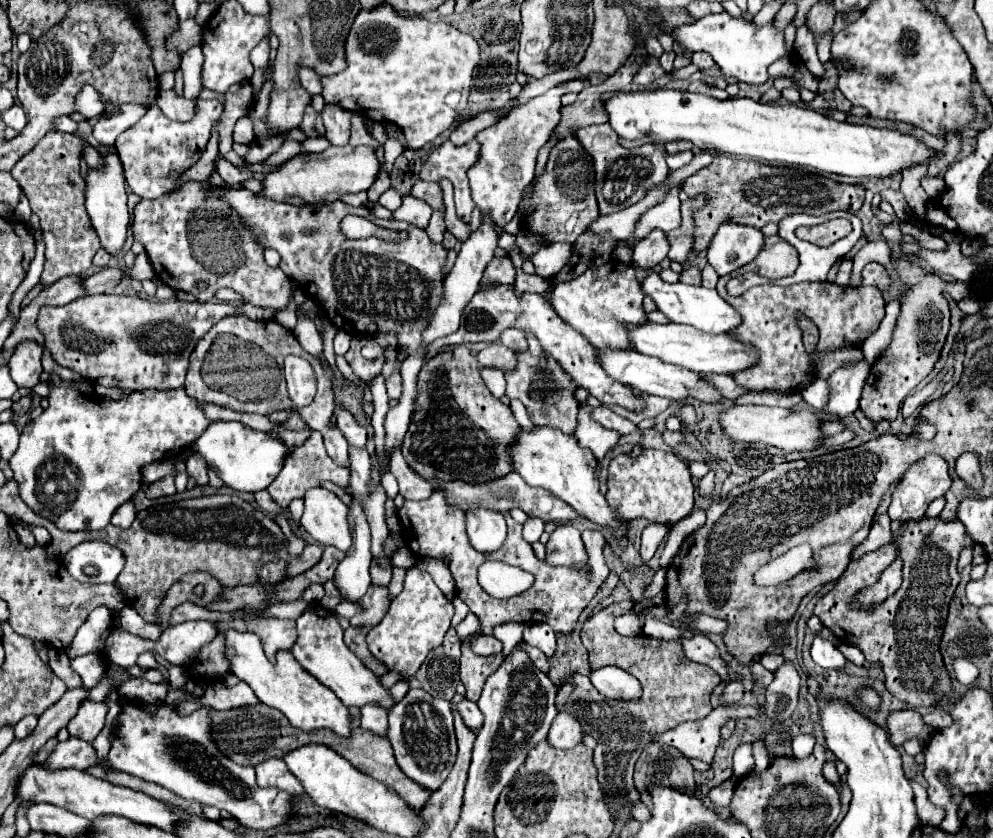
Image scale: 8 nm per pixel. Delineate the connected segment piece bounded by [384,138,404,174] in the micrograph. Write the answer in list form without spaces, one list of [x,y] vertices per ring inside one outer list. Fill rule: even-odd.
[[[388,138],[388,140],[386,140],[386,144],[384,144],[384,156],[386,156],[386,170],[388,170],[388,174],[390,174],[390,170],[392,170],[394,160],[396,160],[402,152],[404,152],[404,146],[402,146],[400,140],[396,140],[396,138]]]

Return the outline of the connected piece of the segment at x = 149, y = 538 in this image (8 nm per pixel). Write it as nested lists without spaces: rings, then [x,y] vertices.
[[[200,496],[170,504],[154,504],[146,510],[140,510],[134,524],[130,528],[116,528],[108,524],[98,531],[64,532],[54,524],[48,530],[52,534],[52,542],[46,546],[46,552],[56,560],[64,558],[70,548],[84,540],[104,540],[110,546],[122,550],[126,566],[118,574],[116,584],[120,592],[126,596],[126,602],[146,620],[156,620],[156,608],[160,606],[164,594],[186,572],[196,572],[204,568],[212,572],[224,586],[234,588],[242,584],[254,584],[258,580],[258,572],[266,562],[286,560],[286,574],[296,576],[312,568],[320,556],[322,548],[318,544],[306,546],[300,556],[292,556],[288,552],[288,538],[280,530],[280,526],[266,516],[262,510],[254,508],[246,500],[238,496]]]

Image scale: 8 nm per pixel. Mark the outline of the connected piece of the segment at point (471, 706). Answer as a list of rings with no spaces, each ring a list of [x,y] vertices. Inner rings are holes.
[[[462,700],[460,704],[456,704],[456,710],[462,714],[464,724],[472,730],[480,730],[484,724],[484,714],[480,712],[480,708],[472,702],[472,700]]]

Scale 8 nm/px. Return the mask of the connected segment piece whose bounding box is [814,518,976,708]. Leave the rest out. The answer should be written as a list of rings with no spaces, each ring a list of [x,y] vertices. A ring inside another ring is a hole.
[[[922,518],[916,522],[904,522],[892,544],[850,562],[836,586],[820,596],[814,606],[814,614],[836,634],[840,642],[856,644],[864,652],[866,662],[878,660],[882,664],[888,692],[914,708],[936,708],[944,698],[950,698],[950,702],[954,700],[952,678],[942,660],[940,640],[950,600],[960,582],[956,562],[960,552],[968,546],[976,546],[976,542],[970,538],[960,520],[942,522],[938,518]],[[894,558],[904,562],[904,582],[900,590],[876,608],[854,610],[852,606],[856,594],[868,588],[868,584],[876,584],[880,578],[878,572],[872,572],[872,560],[874,568],[886,568]]]

